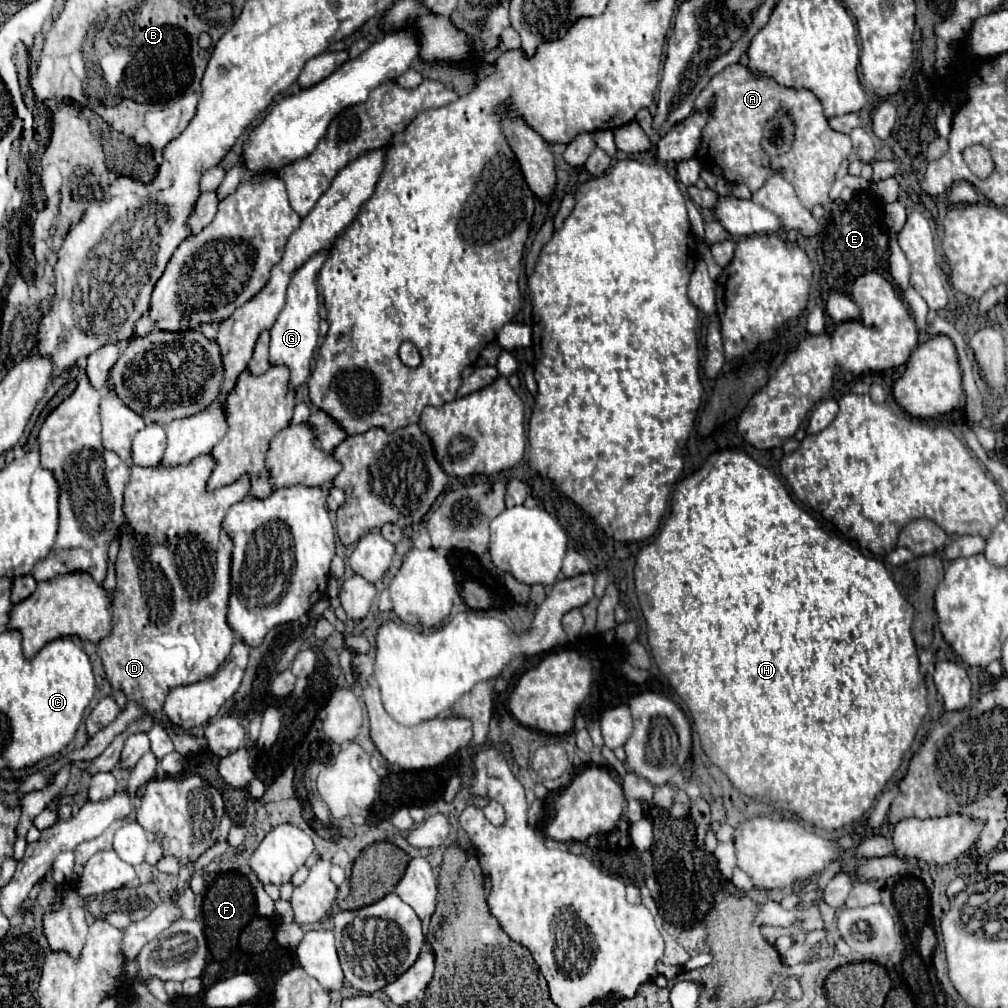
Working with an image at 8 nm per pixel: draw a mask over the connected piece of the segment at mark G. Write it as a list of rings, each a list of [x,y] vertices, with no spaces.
[[[317,253],[303,267],[299,267],[293,273],[289,289],[287,289],[287,303],[285,303],[283,311],[279,313],[275,325],[271,327],[269,363],[271,365],[287,365],[289,367],[289,371],[291,371],[291,375],[289,375],[289,387],[293,391],[299,389],[305,383],[305,379],[309,377],[309,373],[311,373],[311,359],[313,359],[313,353],[315,353],[315,347],[317,347],[317,339],[319,339],[319,293],[317,293],[317,277],[319,277],[319,269],[321,269],[325,257],[327,257],[327,253]]]

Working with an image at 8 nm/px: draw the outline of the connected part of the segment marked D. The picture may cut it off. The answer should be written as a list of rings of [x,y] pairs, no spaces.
[[[201,455],[183,467],[133,467],[131,481],[125,487],[123,511],[129,533],[121,539],[115,565],[117,589],[113,601],[113,629],[99,643],[97,655],[103,661],[111,687],[123,691],[129,701],[137,701],[145,713],[161,713],[171,689],[213,675],[227,659],[235,641],[235,633],[227,627],[231,539],[223,535],[221,521],[233,503],[249,495],[249,475],[243,475],[233,485],[207,491],[205,483],[211,475],[211,467],[215,467],[211,455]]]

